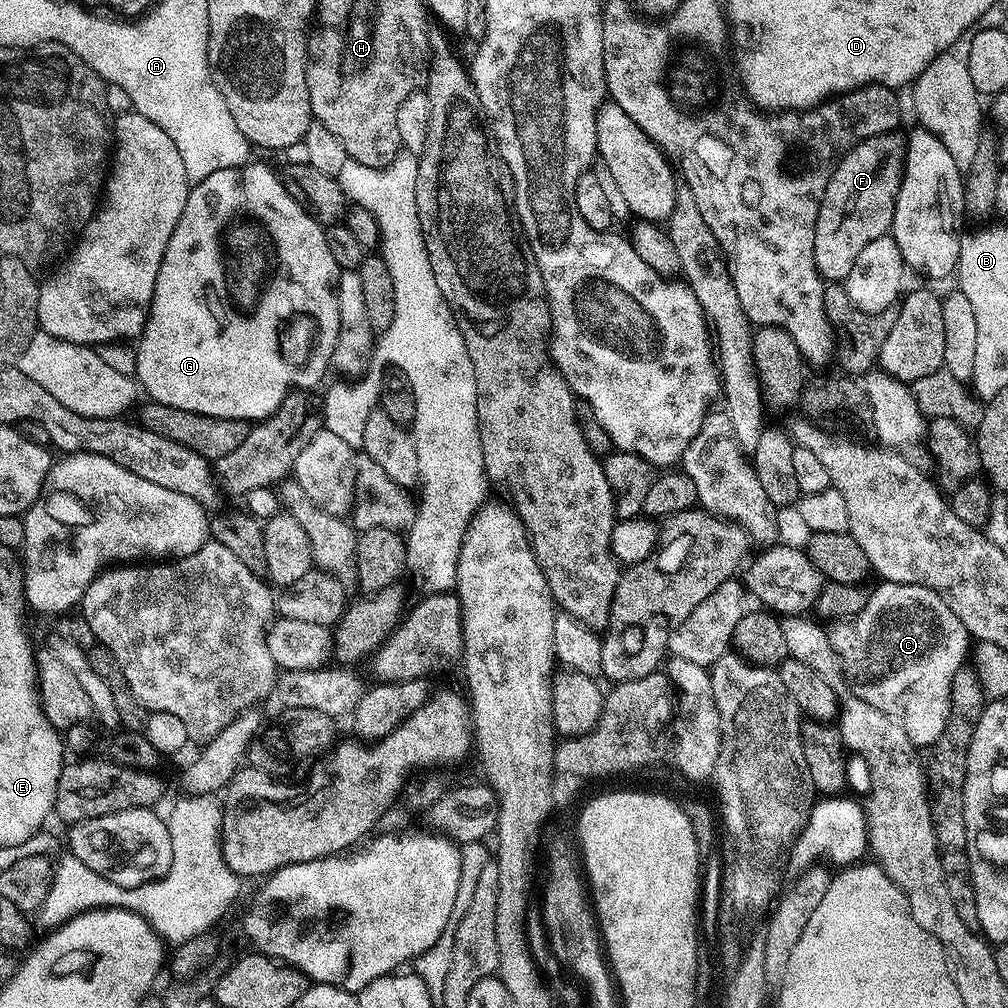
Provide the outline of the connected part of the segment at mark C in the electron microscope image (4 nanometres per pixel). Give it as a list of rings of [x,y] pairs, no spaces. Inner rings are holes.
[[[880,582],[877,585],[876,589],[868,592],[866,606],[862,606],[859,614],[851,622],[837,627],[840,629],[834,632],[836,652],[850,677],[851,691],[870,702],[870,706],[882,710],[882,714],[890,714],[890,718],[906,730],[906,738],[910,738],[912,744],[931,746],[942,730],[946,730],[948,715],[952,713],[954,674],[965,667],[970,656],[968,631],[962,622],[958,622],[958,614],[954,614],[954,610],[950,610],[934,590],[913,584]]]

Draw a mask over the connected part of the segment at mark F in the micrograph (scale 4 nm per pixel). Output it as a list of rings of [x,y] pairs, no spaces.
[[[899,131],[866,138],[836,164],[814,226],[814,262],[825,282],[843,282],[854,267],[854,258],[874,238],[889,235],[900,182],[904,177],[905,137]]]

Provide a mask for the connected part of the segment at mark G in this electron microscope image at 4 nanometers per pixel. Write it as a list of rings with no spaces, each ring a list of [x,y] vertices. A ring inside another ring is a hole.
[[[249,162],[240,168],[227,168],[218,170],[210,174],[210,178],[195,181],[189,187],[186,206],[182,206],[182,218],[178,218],[178,226],[174,226],[174,234],[170,234],[170,242],[166,246],[166,254],[162,254],[162,266],[158,270],[158,278],[154,282],[154,294],[152,295],[152,305],[146,310],[148,320],[144,323],[144,331],[138,337],[136,349],[136,379],[143,391],[148,392],[153,401],[166,406],[174,406],[178,410],[190,410],[203,416],[216,416],[219,420],[247,420],[249,422],[259,422],[265,420],[267,416],[278,410],[278,406],[293,391],[294,386],[304,386],[300,384],[316,384],[332,368],[332,355],[334,346],[338,342],[338,298],[336,297],[336,284],[340,281],[342,269],[338,262],[334,262],[334,257],[330,255],[330,246],[326,246],[326,234],[324,228],[305,210],[296,199],[286,190],[283,179],[272,168],[267,168],[264,164]]]

